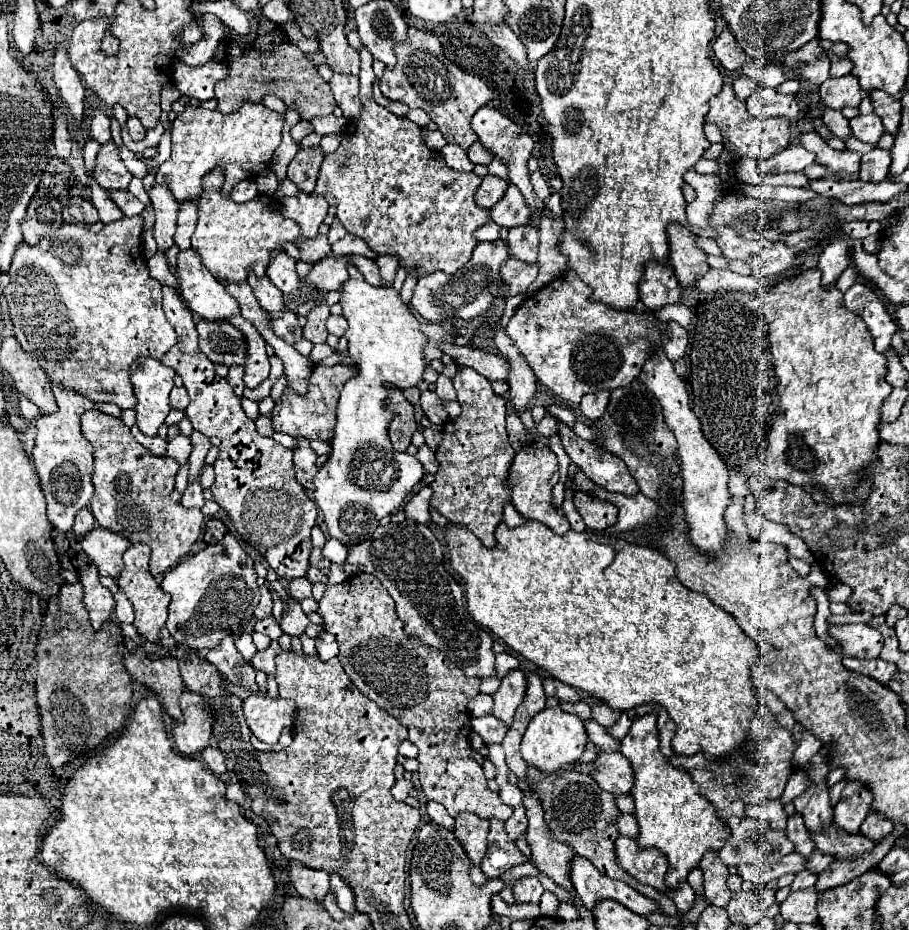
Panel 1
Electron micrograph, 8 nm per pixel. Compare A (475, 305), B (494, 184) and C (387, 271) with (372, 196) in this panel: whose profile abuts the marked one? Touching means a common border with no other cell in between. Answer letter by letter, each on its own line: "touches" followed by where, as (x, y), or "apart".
A: touches (456, 271)
B: touches (475, 194)
C: touches (391, 255)

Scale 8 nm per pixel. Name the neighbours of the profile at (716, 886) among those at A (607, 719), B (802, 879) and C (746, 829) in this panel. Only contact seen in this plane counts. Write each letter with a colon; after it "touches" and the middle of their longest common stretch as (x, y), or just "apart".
A: apart
B: apart
C: touches (721, 860)

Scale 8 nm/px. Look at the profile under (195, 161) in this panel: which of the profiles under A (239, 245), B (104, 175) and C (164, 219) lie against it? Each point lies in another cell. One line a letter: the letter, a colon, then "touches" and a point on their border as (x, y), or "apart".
A: touches (222, 182)
B: apart
C: touches (169, 191)

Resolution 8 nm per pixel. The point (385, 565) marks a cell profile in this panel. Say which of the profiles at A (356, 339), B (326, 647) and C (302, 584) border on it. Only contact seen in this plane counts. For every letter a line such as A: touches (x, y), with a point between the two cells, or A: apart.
A: touches (368, 537)
B: apart
C: apart

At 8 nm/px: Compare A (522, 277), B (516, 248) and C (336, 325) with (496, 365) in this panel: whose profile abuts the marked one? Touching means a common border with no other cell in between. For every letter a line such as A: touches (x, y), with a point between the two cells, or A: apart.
A: apart
B: apart
C: apart

